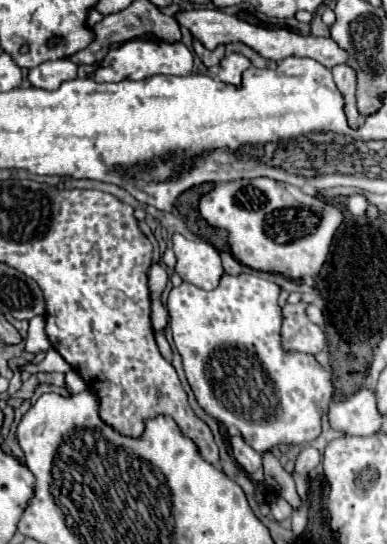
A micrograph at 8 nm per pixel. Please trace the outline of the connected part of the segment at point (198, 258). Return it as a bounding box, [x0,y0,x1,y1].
[172,234,224,290]

